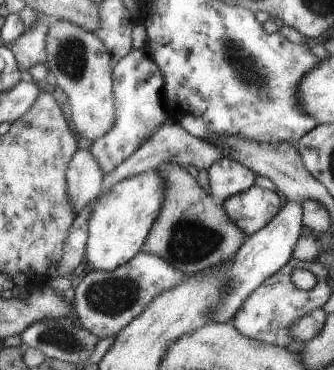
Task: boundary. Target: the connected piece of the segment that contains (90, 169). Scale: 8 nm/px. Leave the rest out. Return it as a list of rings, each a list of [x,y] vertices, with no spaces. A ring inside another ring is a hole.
[[[79,149],[65,171],[65,193],[76,216],[91,199],[100,195],[103,174],[89,149]]]

